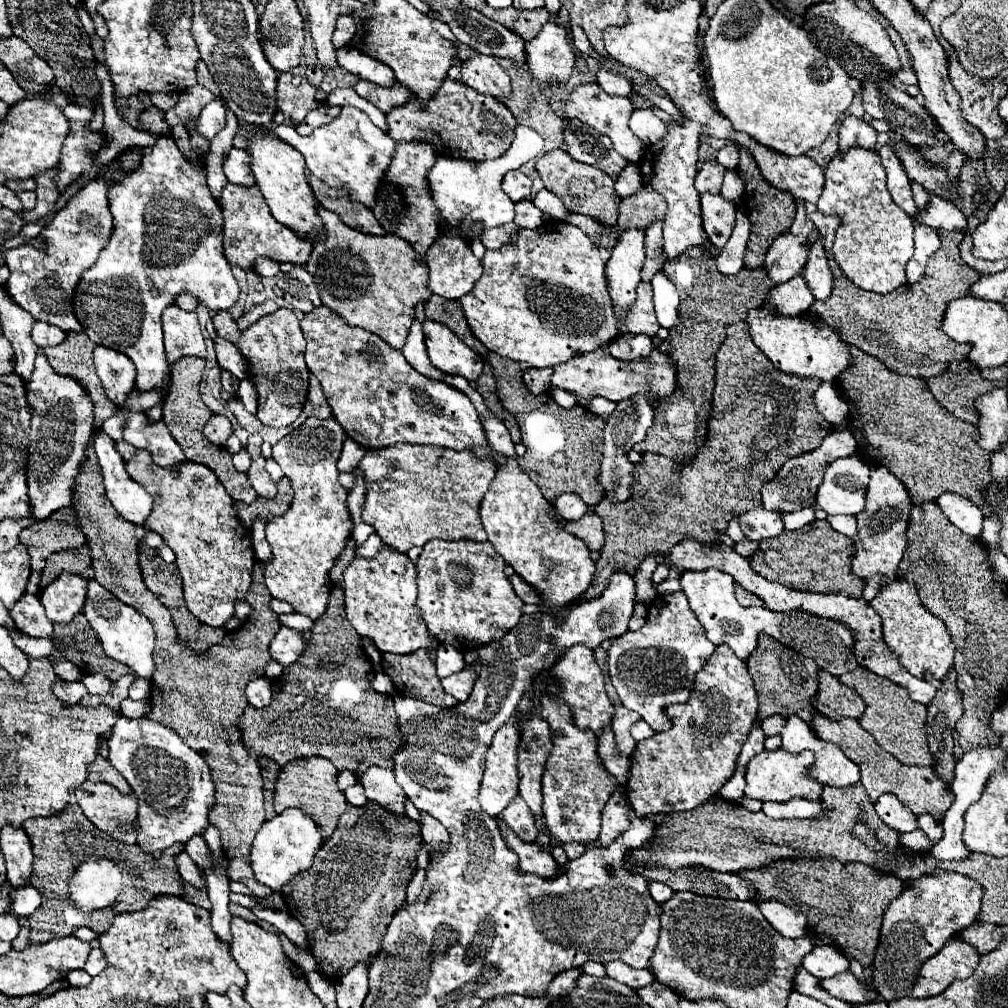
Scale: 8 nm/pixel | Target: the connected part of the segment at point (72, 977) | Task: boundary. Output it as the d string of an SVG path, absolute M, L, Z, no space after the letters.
M73 970L71 974L67 974L67 980L71 986L87 986L91 982L91 976L85 970Z

